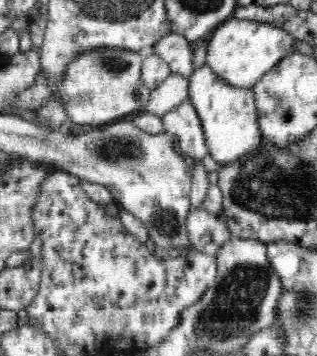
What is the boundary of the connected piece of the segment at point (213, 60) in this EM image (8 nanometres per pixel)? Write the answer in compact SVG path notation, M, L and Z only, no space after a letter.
M229 18L208 37L205 63L214 74L233 87L252 89L264 73L274 69L278 61L296 53L296 38L284 29L263 22Z

